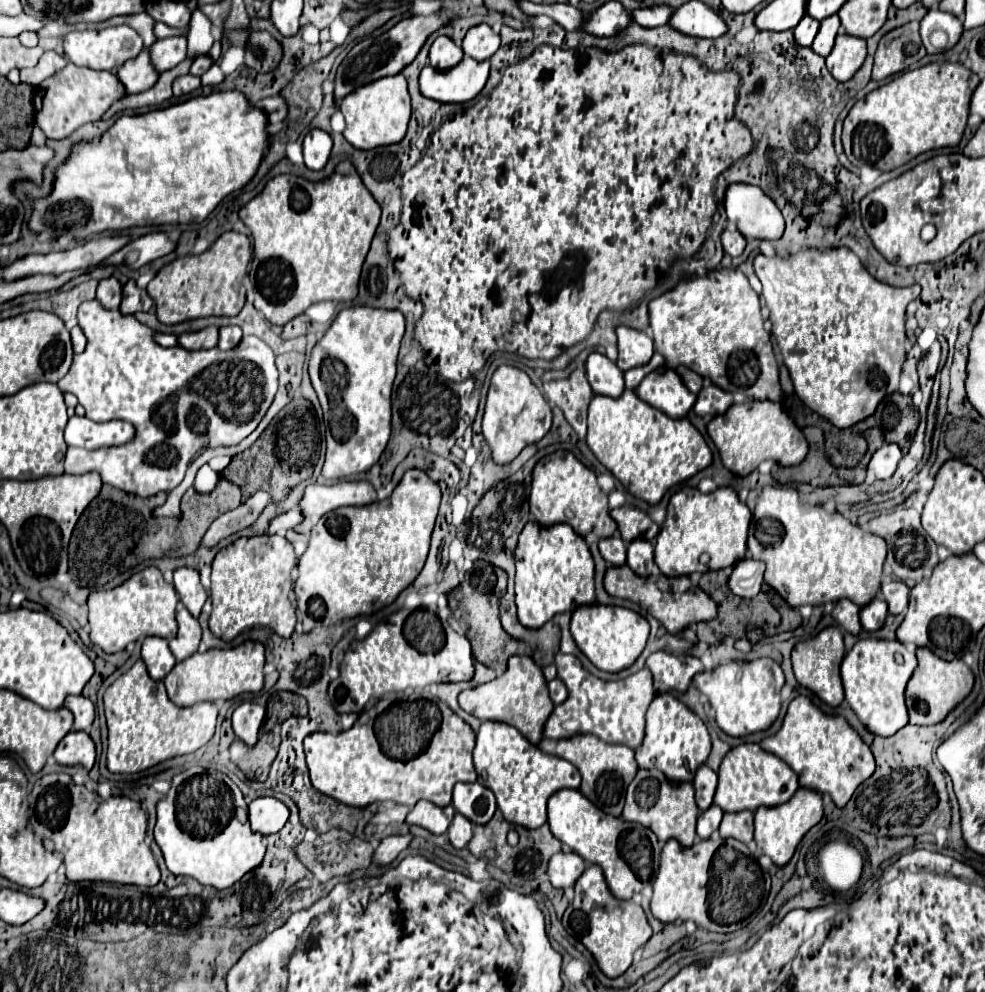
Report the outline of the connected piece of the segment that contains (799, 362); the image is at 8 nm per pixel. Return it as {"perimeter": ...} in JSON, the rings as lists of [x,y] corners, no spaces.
{"perimeter":[[[849,248],[827,252],[801,250],[787,258],[755,258],[755,274],[763,284],[773,336],[791,374],[795,394],[819,416],[837,428],[849,428],[875,412],[879,402],[897,392],[905,362],[905,308],[921,292],[921,286],[895,288],[875,280]]]}

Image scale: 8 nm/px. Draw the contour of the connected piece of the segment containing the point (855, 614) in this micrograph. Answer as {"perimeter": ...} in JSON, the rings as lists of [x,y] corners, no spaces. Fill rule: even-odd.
{"perimeter":[[[839,600],[833,610],[833,618],[839,626],[843,626],[849,634],[857,636],[861,632],[859,624],[859,606],[853,604],[851,600]]]}

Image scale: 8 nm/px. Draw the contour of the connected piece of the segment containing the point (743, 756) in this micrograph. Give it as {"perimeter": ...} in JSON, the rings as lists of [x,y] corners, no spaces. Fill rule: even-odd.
{"perimeter":[[[739,744],[727,752],[719,768],[719,786],[713,804],[721,806],[723,812],[757,810],[759,806],[785,804],[799,788],[797,774],[781,762],[777,756],[763,752],[759,744]]]}

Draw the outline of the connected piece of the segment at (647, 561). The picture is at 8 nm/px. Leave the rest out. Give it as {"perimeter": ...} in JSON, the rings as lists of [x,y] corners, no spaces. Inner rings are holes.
{"perimeter":[[[633,540],[627,546],[627,566],[637,572],[637,576],[651,576],[655,570],[653,546],[647,540]]]}

